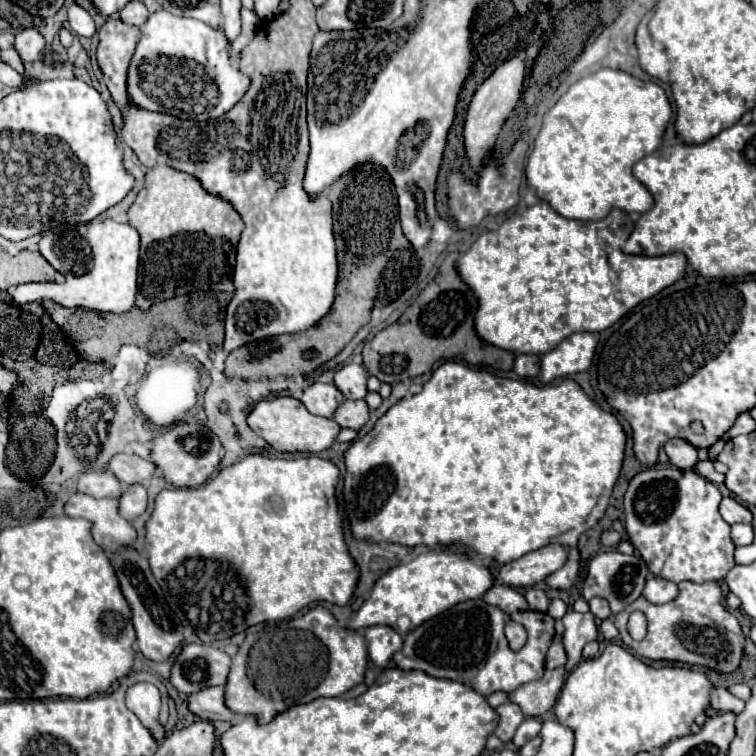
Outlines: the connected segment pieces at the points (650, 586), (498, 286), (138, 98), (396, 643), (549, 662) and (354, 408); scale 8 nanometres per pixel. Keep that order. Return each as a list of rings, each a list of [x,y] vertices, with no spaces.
[[[650,578],[644,586],[644,596],[654,604],[672,602],[678,596],[678,584],[664,578]]]
[[[540,200],[538,204],[526,208],[522,214],[510,216],[498,230],[484,232],[458,260],[458,272],[462,274],[462,280],[474,290],[474,294],[478,294],[478,336],[510,352],[546,354],[572,332],[602,332],[610,328],[634,306],[672,286],[686,274],[688,262],[682,252],[666,256],[628,256],[620,252],[618,278],[612,270],[612,264],[618,264],[618,260],[612,262],[612,258],[608,258],[606,244],[622,246],[632,228],[634,222],[620,208],[612,209],[602,220],[582,222],[560,216],[548,202]]]
[[[158,10],[146,20],[140,30],[142,36],[136,46],[128,78],[130,100],[138,102],[138,106],[154,112],[174,114],[182,120],[212,120],[226,114],[236,102],[242,100],[242,96],[250,88],[250,78],[236,70],[228,60],[228,40],[222,28],[214,30],[194,18],[174,16],[166,10]]]
[[[370,626],[364,630],[368,654],[376,666],[386,666],[394,652],[402,648],[402,636],[392,626]]]
[[[556,636],[550,650],[548,650],[548,656],[546,656],[546,668],[552,670],[552,668],[558,668],[558,666],[564,666],[566,664],[566,650],[564,650],[564,644],[562,644],[562,636]]]
[[[344,400],[342,406],[338,406],[334,420],[342,426],[342,428],[352,428],[352,430],[360,430],[370,418],[370,408],[364,400]]]

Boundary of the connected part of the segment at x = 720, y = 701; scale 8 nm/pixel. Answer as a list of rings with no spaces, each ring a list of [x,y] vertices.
[[[714,688],[710,706],[714,710],[718,710],[718,712],[730,712],[730,710],[734,710],[736,714],[740,714],[744,710],[744,702],[740,698],[736,698],[736,696],[732,696],[726,688]]]

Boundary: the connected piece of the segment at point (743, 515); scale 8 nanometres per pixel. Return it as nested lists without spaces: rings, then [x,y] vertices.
[[[724,498],[720,504],[720,514],[728,524],[736,524],[736,522],[752,522],[752,512],[740,504],[736,498]]]

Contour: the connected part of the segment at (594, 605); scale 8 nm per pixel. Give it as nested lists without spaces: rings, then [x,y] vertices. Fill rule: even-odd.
[[[592,598],[588,604],[590,604],[590,612],[592,612],[596,618],[606,620],[606,618],[610,618],[610,616],[612,616],[610,606],[608,606],[608,602],[606,602],[604,598]]]

